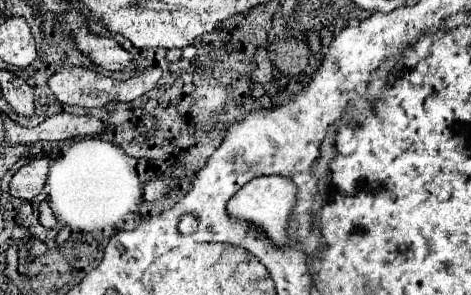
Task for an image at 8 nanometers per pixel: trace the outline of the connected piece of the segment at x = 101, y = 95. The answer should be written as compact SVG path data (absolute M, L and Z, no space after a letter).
M74 66L74 68L60 68L54 76L50 77L49 87L52 94L62 104L76 104L76 106L84 106L84 108L94 108L94 106L104 106L108 102L132 102L138 96L142 96L144 92L148 92L150 88L154 88L154 84L160 80L160 76L162 76L162 70L158 66L150 66L144 70L144 74L136 74L134 78L120 82L120 80L108 78L108 76L102 76L98 72Z

